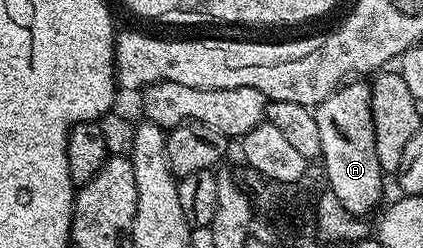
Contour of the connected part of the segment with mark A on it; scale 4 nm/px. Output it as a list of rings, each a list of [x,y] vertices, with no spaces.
[[[347,80],[333,90],[330,95],[313,107],[314,119],[316,120],[316,129],[320,131],[320,163],[326,169],[325,185],[348,212],[366,216],[369,210],[377,211],[379,209],[378,201],[382,198],[382,177],[384,171],[380,164],[380,156],[376,148],[376,124],[374,123],[374,107],[376,105],[376,94],[366,80]]]

